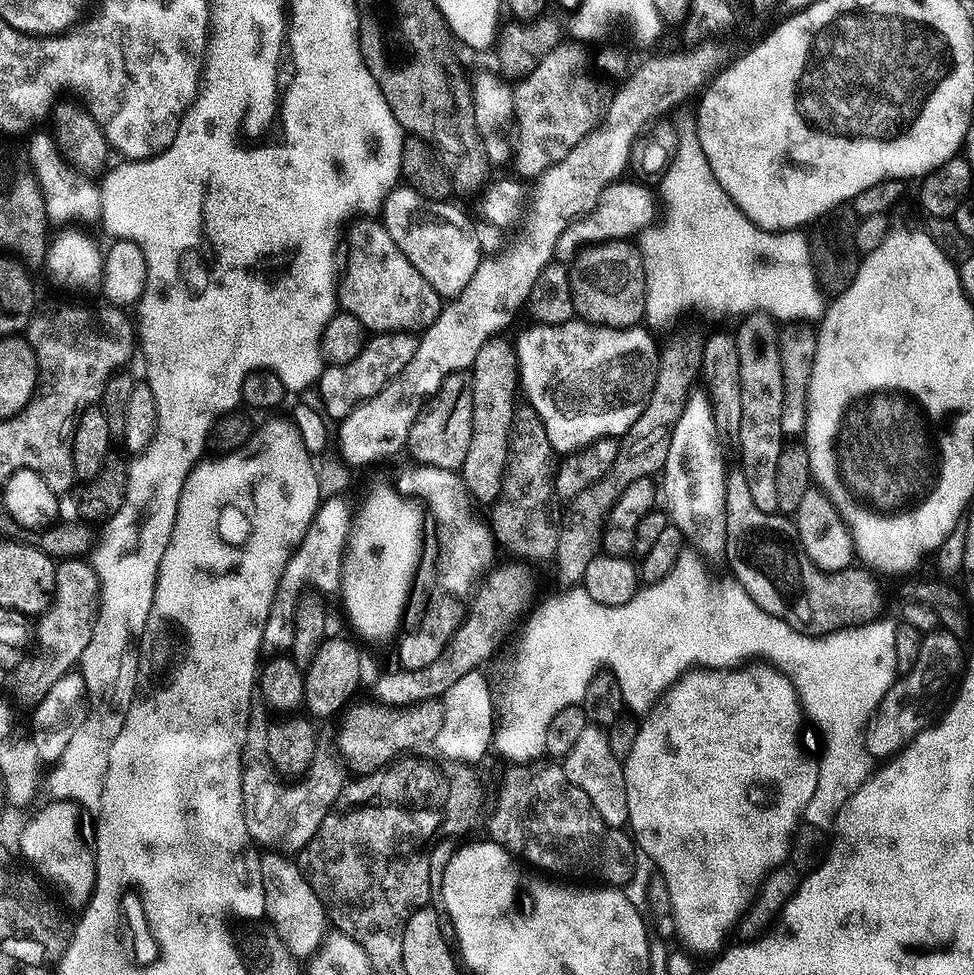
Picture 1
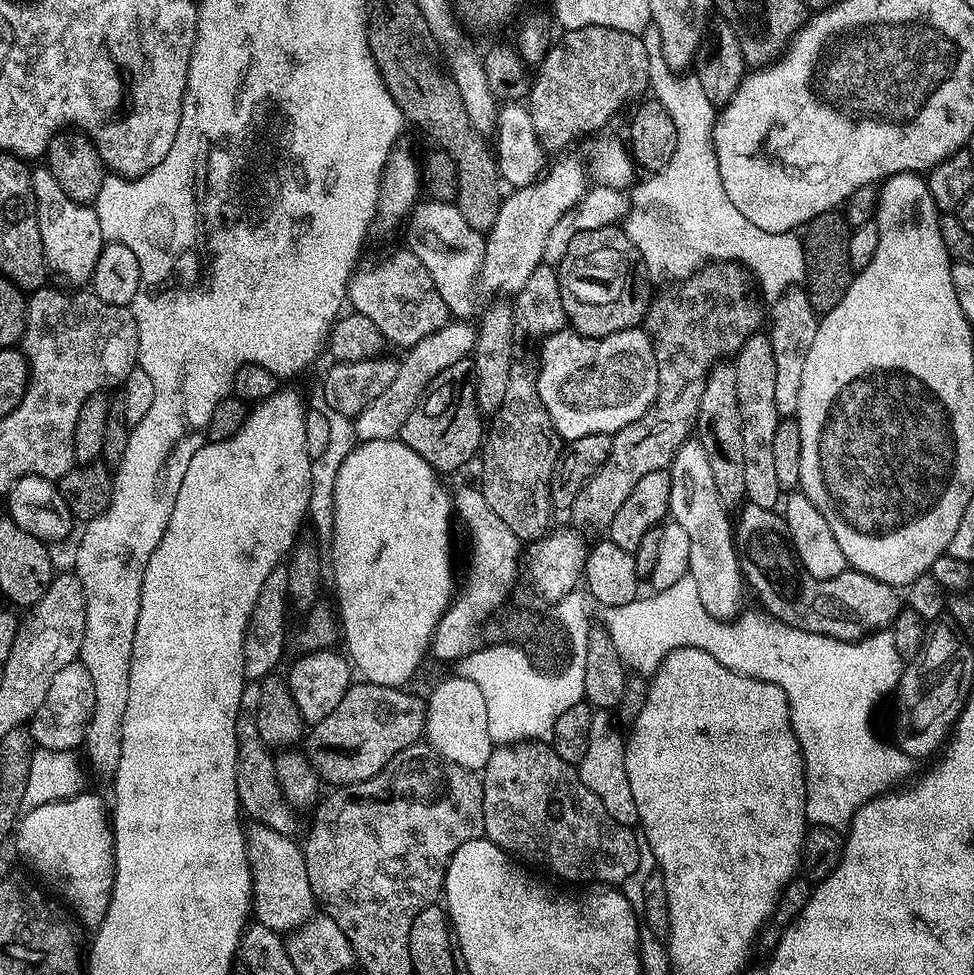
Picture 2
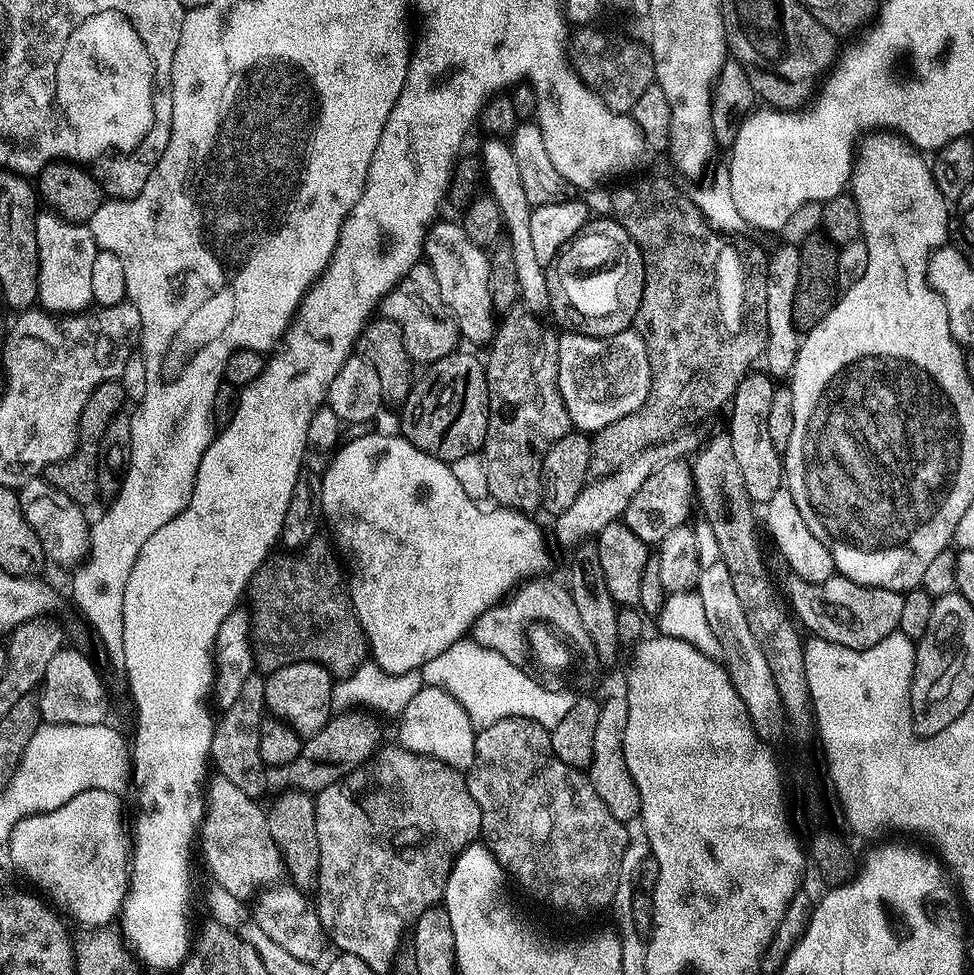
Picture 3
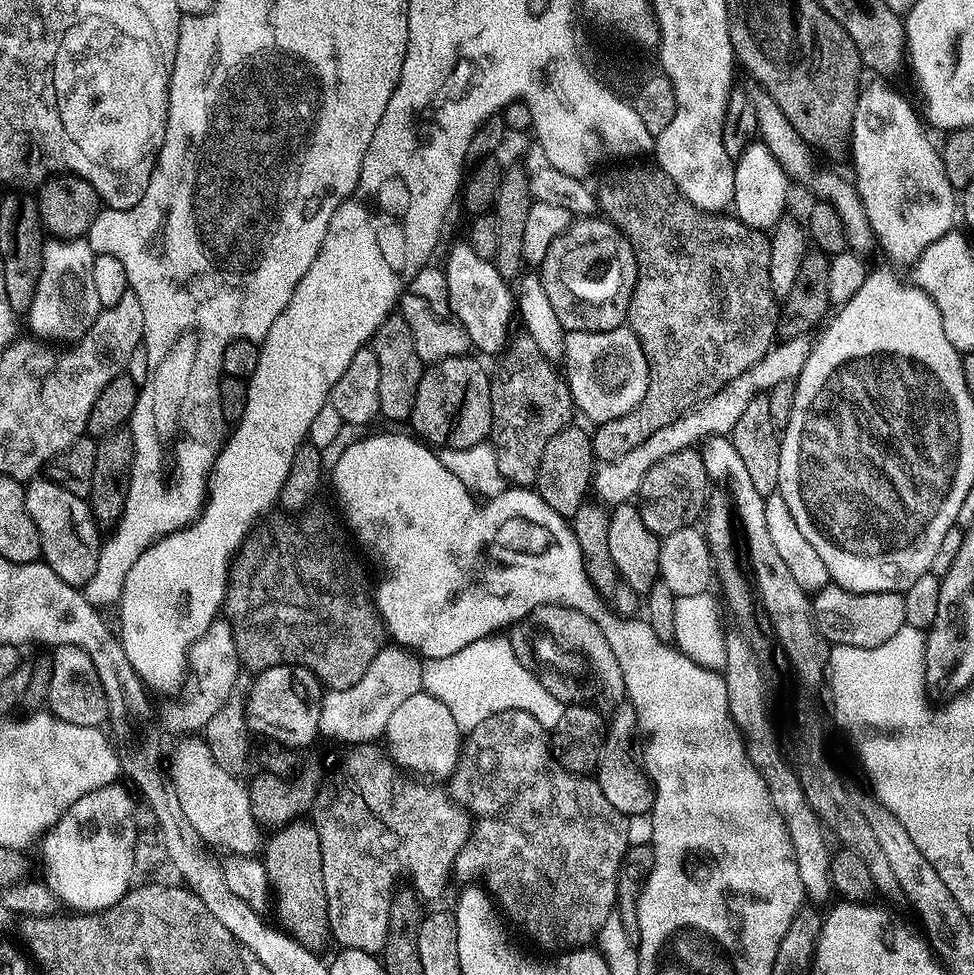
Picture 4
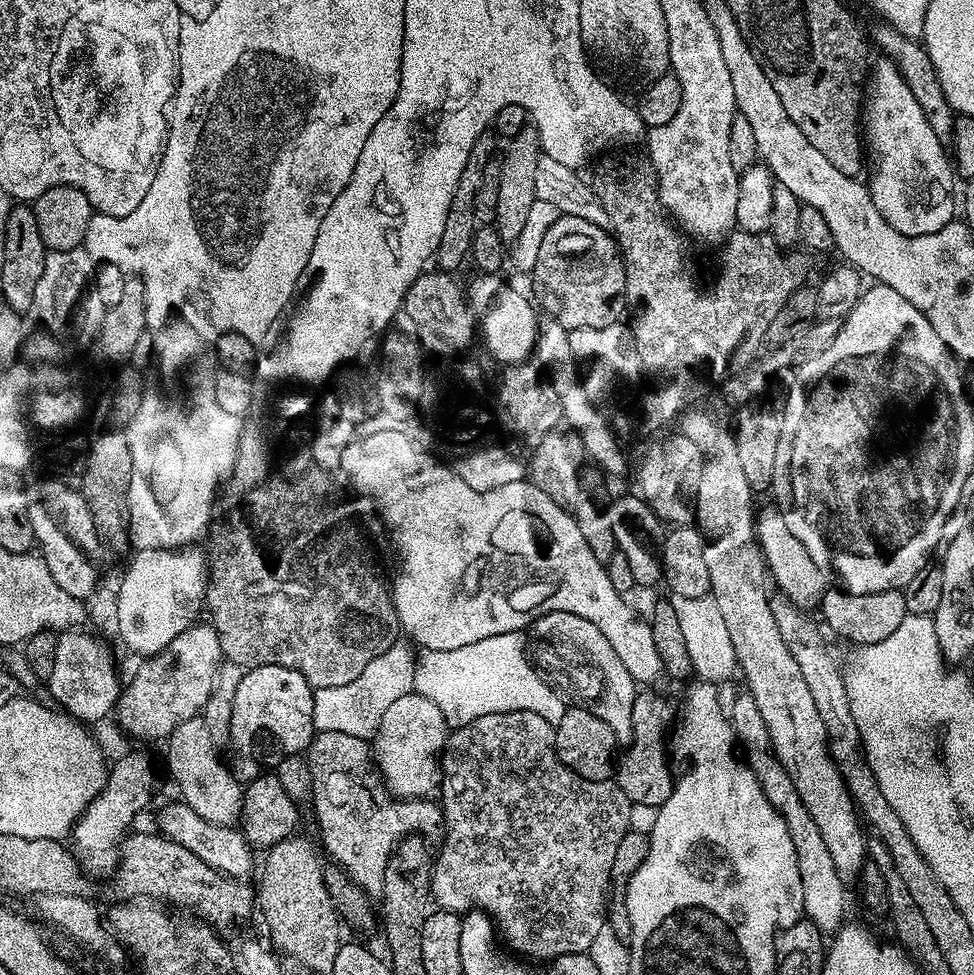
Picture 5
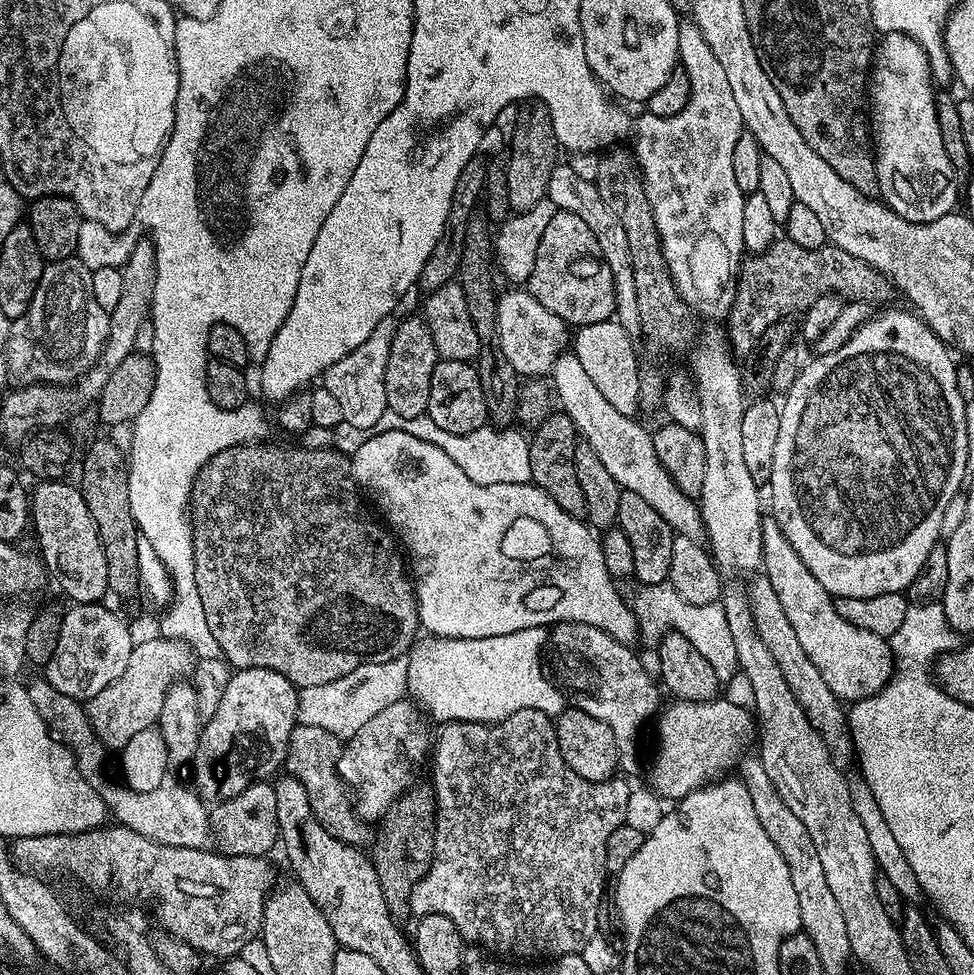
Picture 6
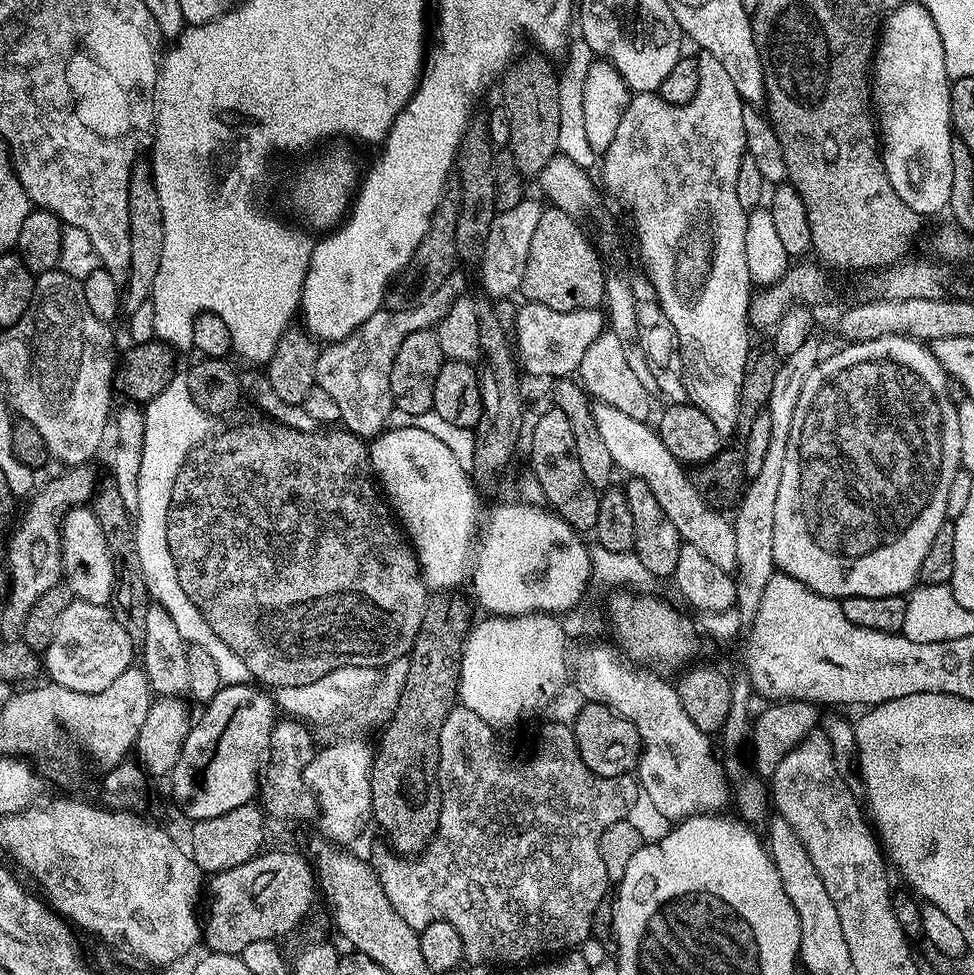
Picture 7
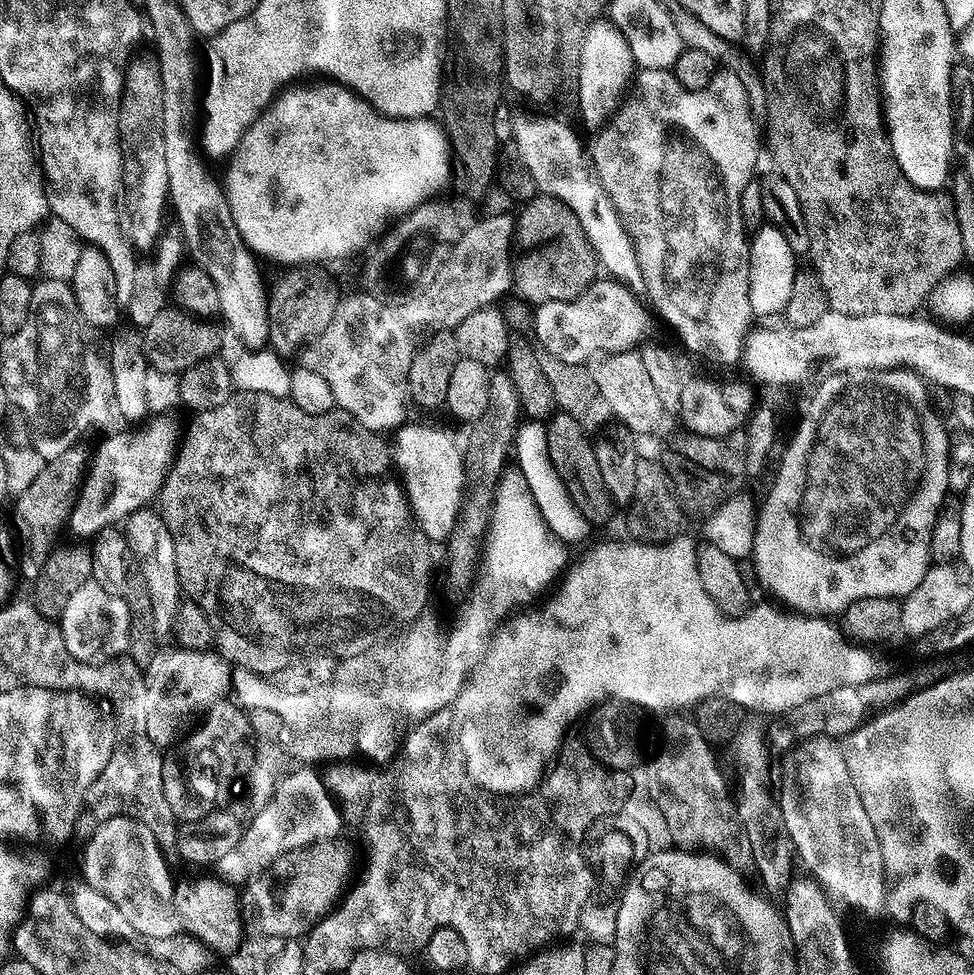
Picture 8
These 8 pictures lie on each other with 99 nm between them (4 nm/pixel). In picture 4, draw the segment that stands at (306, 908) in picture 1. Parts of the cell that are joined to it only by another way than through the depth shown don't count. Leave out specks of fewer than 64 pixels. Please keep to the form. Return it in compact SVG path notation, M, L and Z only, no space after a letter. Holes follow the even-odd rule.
M184 738L170 760L170 779L182 802L182 811L190 818L190 826L213 850L221 848L233 852L236 858L252 858L261 851L261 821L252 809L252 799L248 797L247 787L237 777L231 776L210 754L210 746L202 738Z

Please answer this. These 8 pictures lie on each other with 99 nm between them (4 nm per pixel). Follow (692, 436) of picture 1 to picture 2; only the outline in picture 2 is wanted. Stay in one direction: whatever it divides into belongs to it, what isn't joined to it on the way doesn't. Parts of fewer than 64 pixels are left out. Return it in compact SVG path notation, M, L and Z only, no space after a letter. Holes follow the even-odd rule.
M686 442L676 452L676 457L672 459L670 469L672 481L670 482L670 502L668 511L671 519L682 530L686 530L686 535L690 537L690 566L688 571L694 578L698 586L698 598L702 598L702 606L715 620L731 622L741 615L740 599L746 593L746 581L740 570L740 560L736 556L736 546L734 543L734 526L729 520L729 511L724 503L718 498L718 488L714 486L714 474L710 471L710 462L706 459L706 452L698 442Z

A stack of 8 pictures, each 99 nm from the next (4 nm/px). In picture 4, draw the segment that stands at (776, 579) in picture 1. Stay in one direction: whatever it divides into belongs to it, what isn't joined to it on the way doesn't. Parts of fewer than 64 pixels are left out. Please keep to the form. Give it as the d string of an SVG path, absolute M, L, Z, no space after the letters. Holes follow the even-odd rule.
M829 582L811 597L811 602L816 629L829 645L882 646L906 626L906 602L898 592L851 592Z

